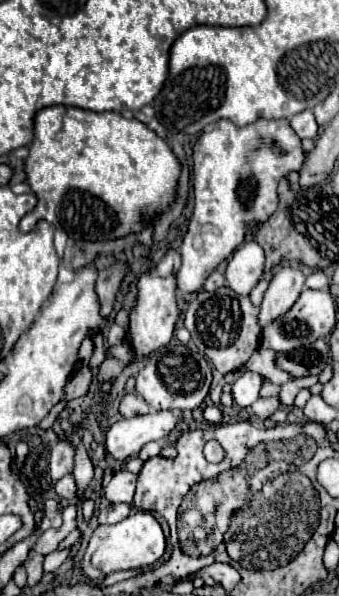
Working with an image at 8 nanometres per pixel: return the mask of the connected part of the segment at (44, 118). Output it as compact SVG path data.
M54 105L40 109L34 119L34 141L26 159L28 185L38 197L38 205L20 221L20 231L28 231L40 219L46 219L56 229L64 229L68 237L82 241L110 241L130 233L140 233L144 227L168 213L178 199L182 163L158 133L148 129L138 119L126 119L114 111L88 111L80 107Z

